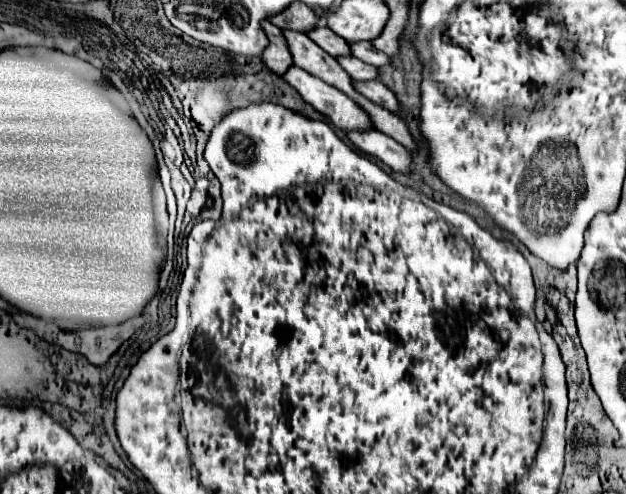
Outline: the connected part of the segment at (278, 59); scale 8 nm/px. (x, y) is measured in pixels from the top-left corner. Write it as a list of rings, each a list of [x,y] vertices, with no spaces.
[[[267,19],[261,21],[261,27],[269,39],[269,45],[263,49],[261,53],[261,61],[277,75],[283,75],[287,71],[287,67],[293,65],[293,59],[287,51],[285,39],[281,35],[281,29],[277,29],[273,23],[269,23]]]

